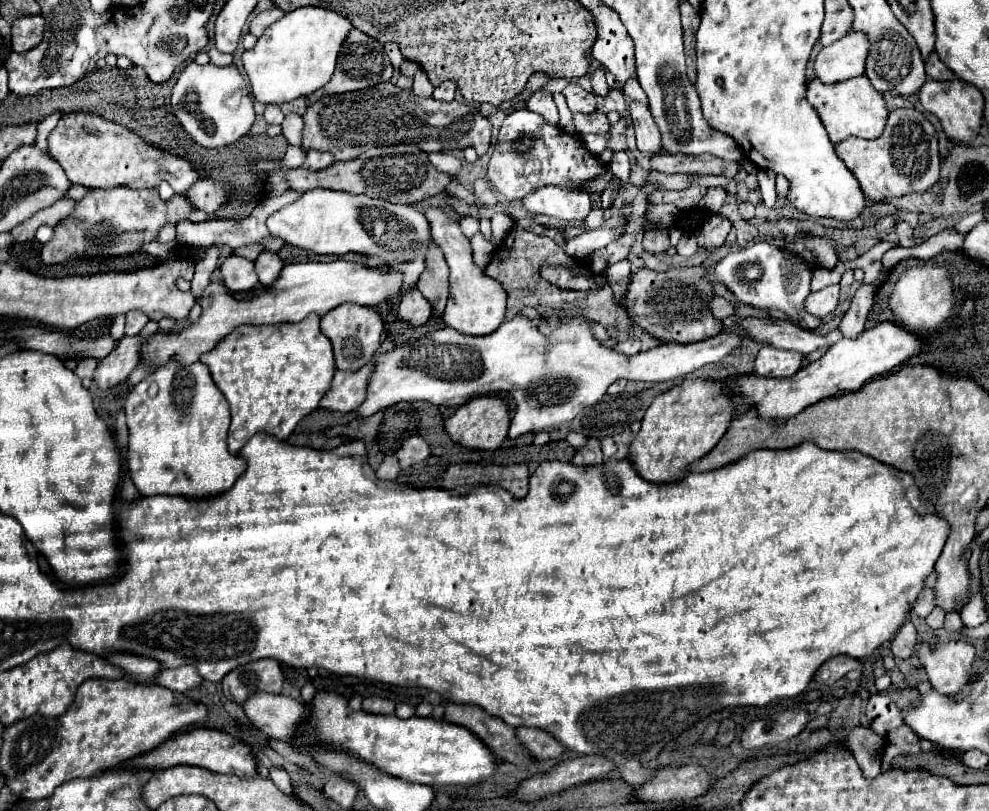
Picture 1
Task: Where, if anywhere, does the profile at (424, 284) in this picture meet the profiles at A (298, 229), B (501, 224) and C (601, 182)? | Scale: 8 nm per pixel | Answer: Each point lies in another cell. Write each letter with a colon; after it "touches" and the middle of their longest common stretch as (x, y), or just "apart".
A: touches (425, 263)
B: apart
C: apart

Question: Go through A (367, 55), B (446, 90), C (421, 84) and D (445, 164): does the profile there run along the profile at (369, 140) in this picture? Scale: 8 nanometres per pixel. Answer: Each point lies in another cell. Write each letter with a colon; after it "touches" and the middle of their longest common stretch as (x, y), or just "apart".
A: touches (347, 92)
B: touches (441, 100)
C: touches (420, 95)
D: touches (439, 151)

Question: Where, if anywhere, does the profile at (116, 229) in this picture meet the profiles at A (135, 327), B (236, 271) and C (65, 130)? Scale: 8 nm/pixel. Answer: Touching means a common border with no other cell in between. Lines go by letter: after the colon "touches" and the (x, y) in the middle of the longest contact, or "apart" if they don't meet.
A: apart
B: apart
C: touches (125, 186)

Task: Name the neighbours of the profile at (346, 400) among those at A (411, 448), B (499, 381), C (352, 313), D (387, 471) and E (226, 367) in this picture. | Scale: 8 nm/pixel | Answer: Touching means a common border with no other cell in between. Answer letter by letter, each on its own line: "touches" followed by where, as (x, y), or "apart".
A: apart
B: touches (367, 383)
C: touches (361, 368)
D: apart
E: touches (327, 389)

